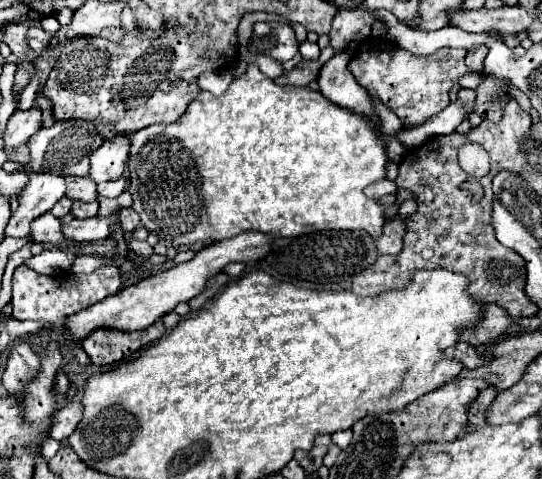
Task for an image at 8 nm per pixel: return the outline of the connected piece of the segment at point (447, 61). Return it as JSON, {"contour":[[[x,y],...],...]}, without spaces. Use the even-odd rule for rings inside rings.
{"contour":[[[366,40],[358,46],[358,52],[354,54],[354,58],[348,64],[352,76],[356,78],[356,82],[368,90],[370,96],[378,98],[384,106],[388,106],[404,124],[404,128],[414,128],[422,122],[426,122],[428,118],[432,118],[434,114],[438,114],[440,110],[444,110],[450,104],[448,92],[452,88],[452,84],[458,82],[458,78],[468,72],[466,64],[464,64],[464,50],[454,50],[454,48],[440,48],[434,54],[428,56],[416,56],[410,54],[408,50],[402,50],[400,46],[394,46],[390,40]]]}

